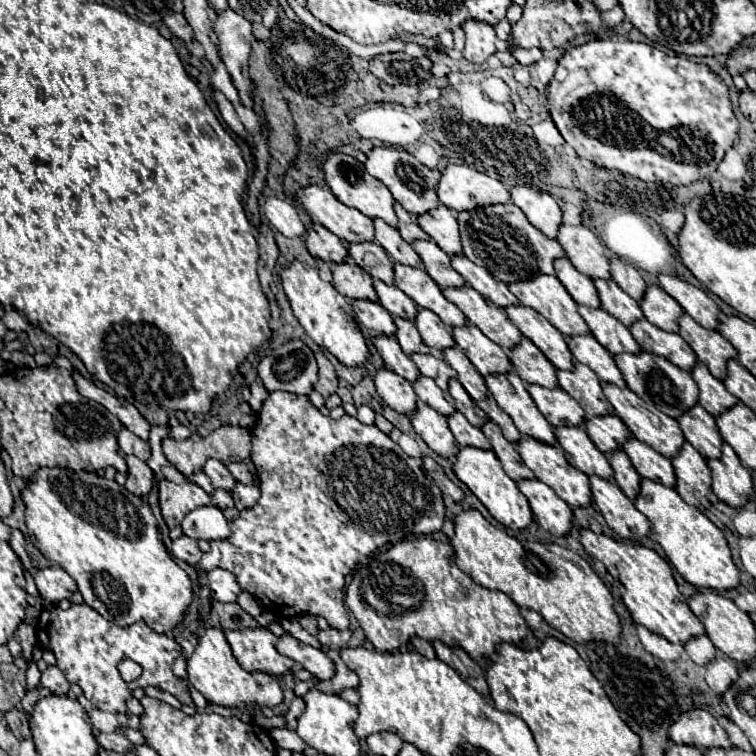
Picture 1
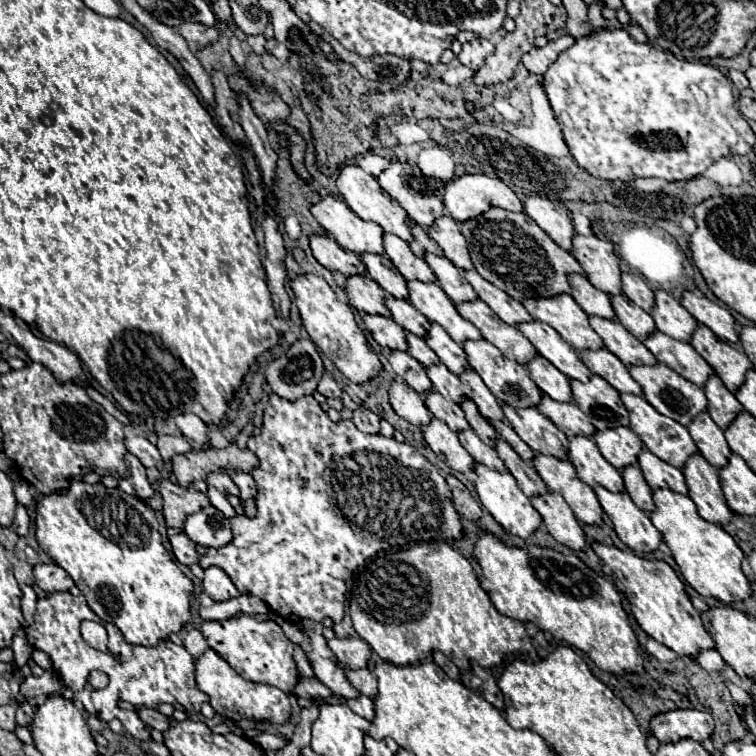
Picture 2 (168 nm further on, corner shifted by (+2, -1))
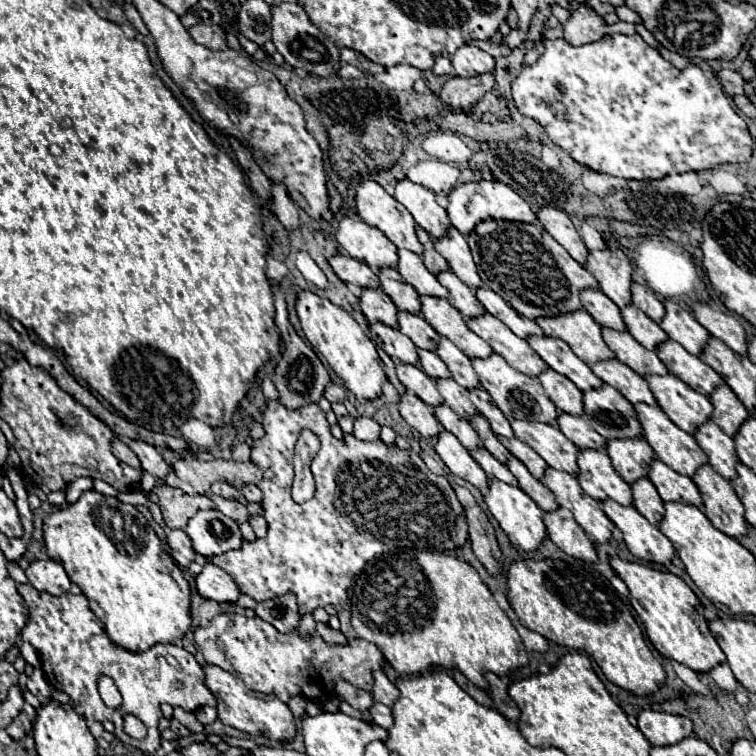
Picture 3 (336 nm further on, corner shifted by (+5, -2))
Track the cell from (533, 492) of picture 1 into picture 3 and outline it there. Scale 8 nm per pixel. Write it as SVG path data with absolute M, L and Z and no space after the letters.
M559 507L557 511L543 513L543 523L547 527L549 539L567 555L583 561L597 561L593 541L585 535L569 509Z

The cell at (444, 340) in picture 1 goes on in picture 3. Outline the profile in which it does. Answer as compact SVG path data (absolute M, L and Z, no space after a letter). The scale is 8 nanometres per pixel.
M447 337L439 339L439 345L437 345L435 353L443 359L447 369L451 371L451 377L461 387L467 387L467 389L479 387L479 379L477 379L477 373L471 367L471 359L461 349L457 349Z

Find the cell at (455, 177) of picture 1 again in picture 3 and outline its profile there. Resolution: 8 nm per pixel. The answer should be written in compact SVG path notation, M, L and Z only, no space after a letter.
M469 181L469 183L457 185L449 193L447 215L453 227L457 227L463 235L469 235L475 229L475 225L485 219L509 219L509 221L537 223L537 217L531 211L531 207L509 185L503 185L499 181Z

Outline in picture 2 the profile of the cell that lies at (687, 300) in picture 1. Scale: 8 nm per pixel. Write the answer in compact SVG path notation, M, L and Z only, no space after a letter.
M684 292L682 294L682 306L704 326L708 326L720 340L726 340L726 342L732 342L736 344L738 342L738 332L736 332L736 320L734 316L718 306L716 302L708 300L706 296L700 296L700 294L692 294L692 292Z

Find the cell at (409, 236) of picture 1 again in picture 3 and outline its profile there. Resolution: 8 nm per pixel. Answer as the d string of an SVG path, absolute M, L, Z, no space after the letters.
M429 241L429 243L425 243L425 251L423 251L423 263L425 263L425 267L429 269L429 271L433 271L433 273L439 273L439 271L443 271L443 269L447 269L449 265L447 265L447 261L435 251L435 247L433 247L433 243Z

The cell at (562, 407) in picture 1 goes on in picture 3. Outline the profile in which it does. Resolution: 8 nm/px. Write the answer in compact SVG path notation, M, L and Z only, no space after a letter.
M559 413L557 415L557 427L563 431L567 439L571 439L579 449L603 449L605 439L589 425L589 419L581 415L569 415L569 413Z

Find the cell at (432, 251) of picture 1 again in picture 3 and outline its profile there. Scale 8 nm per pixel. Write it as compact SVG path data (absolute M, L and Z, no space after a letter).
M439 271L437 279L443 287L449 289L451 305L457 307L465 317L479 317L485 313L485 307L477 301L475 293L457 275L453 275L453 271Z

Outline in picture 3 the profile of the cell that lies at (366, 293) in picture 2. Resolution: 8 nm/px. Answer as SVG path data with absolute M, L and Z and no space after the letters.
M381 287L363 289L359 297L359 305L369 323L379 321L389 327L397 327L397 307Z

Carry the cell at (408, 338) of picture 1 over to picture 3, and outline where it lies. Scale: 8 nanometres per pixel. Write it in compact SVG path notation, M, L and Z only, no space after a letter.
M417 349L417 355L419 355L419 365L421 369L431 377L431 379L439 379L439 377L449 377L449 369L447 365L439 359L437 353L433 351L425 351L425 349Z

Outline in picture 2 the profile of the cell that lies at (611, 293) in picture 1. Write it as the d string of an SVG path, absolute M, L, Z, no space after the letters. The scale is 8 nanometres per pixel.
M624 294L610 296L610 302L616 310L618 322L632 332L636 338L646 340L652 332L656 332L656 324L648 312L644 312L640 306L636 306L632 300L628 300Z

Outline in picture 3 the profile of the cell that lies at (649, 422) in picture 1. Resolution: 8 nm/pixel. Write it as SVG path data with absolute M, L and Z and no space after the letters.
M637 403L633 407L635 407L637 419L639 419L641 429L643 429L643 437L647 439L647 443L651 445L651 449L653 449L653 453L659 461L663 461L673 471L677 471L681 475L687 475L687 477L691 477L697 471L697 467L707 463L707 457L701 451L701 447L697 445L697 441L693 439L693 435L679 429L659 407L651 407L651 405L645 405L645 403Z

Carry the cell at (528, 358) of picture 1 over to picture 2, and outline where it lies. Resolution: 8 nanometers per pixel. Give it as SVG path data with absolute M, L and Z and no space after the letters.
M536 356L532 362L528 362L530 378L538 384L538 388L548 394L552 400L558 402L572 402L572 390L570 390L570 378L560 374L556 366L550 362L544 362L544 358Z

